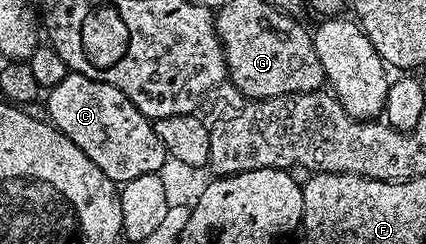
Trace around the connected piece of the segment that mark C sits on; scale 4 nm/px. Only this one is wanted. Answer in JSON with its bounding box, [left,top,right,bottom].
[45,72,167,183]

